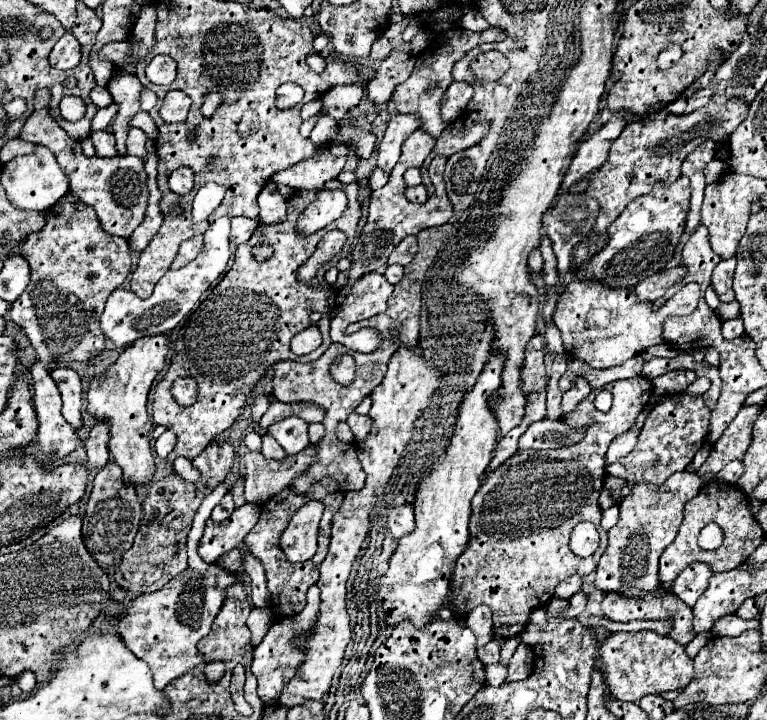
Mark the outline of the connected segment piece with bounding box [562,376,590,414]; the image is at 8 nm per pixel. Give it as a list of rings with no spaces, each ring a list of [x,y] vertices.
[[[582,376],[576,378],[576,380],[574,380],[574,386],[572,386],[568,392],[564,392],[562,414],[572,412],[572,410],[576,408],[576,404],[578,404],[580,400],[584,400],[588,394],[590,394],[590,386],[588,386],[588,382],[586,382]]]

